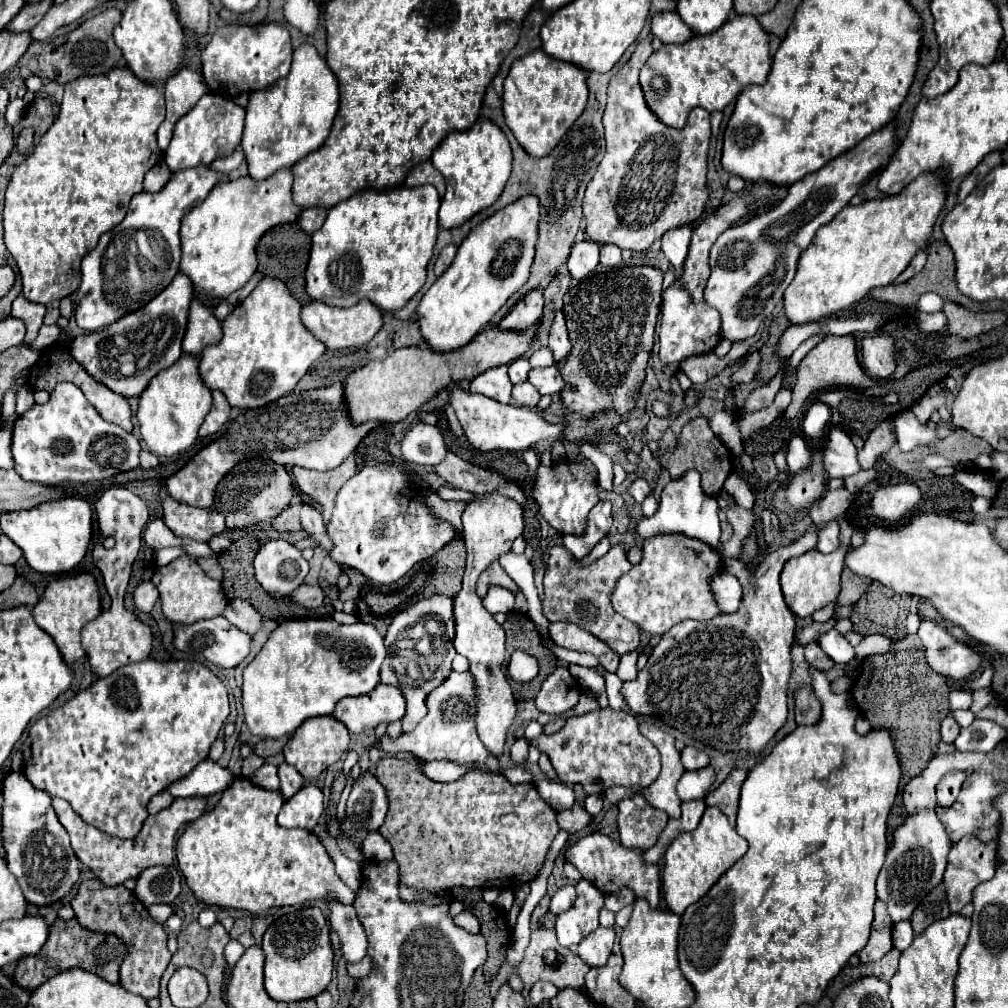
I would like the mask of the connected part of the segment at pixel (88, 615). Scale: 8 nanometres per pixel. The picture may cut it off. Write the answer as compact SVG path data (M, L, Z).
M80 573L74 577L56 577L48 583L44 597L36 603L32 609L34 621L56 641L64 661L68 665L80 661L86 653L80 645L80 631L86 623L98 617L100 613L100 597L98 597L98 587L96 579L90 573Z

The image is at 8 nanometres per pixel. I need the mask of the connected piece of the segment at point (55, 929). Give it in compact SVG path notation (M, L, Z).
M56 919L50 925L50 935L48 935L44 947L40 949L40 953L18 961L16 971L14 971L14 981L20 987L24 987L26 991L34 991L36 987L46 983L56 973L72 969L72 967L80 967L84 971L90 971L90 973L106 979L108 983L118 983L118 969L126 955L128 955L128 949L116 935L84 931L76 919L70 919L70 921Z

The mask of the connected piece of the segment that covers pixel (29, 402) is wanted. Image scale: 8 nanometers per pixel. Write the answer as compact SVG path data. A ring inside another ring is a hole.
M24 385L20 391L18 391L18 399L16 399L16 413L22 415L24 411L28 411L28 407L34 405L34 395L32 395L32 389L30 385Z

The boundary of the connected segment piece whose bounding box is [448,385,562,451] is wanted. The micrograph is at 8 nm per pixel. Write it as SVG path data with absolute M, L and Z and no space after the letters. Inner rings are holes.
M458 385L448 389L450 393L450 401L452 407L458 415L458 421L468 437L468 441L480 449L480 451L524 451L530 447L538 447L538 443L552 441L562 429L558 425L548 423L540 413L528 409L528 407L520 407L520 405L512 405L512 403L498 403L490 397L478 395L478 393L468 393L462 391Z

